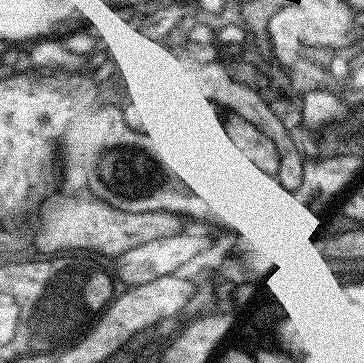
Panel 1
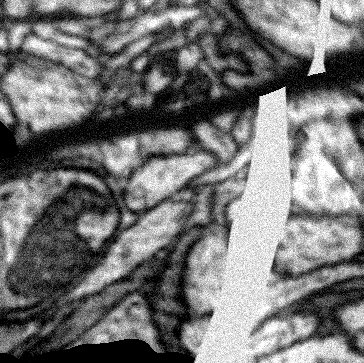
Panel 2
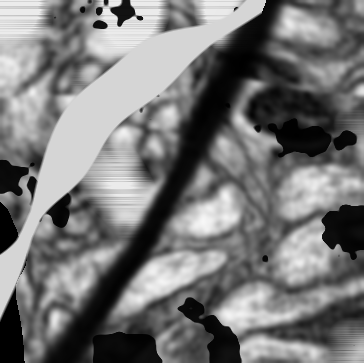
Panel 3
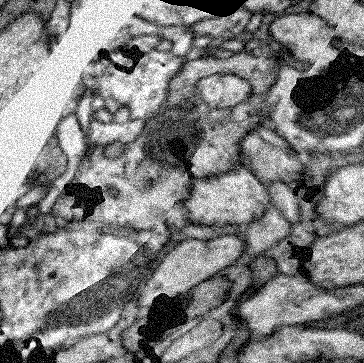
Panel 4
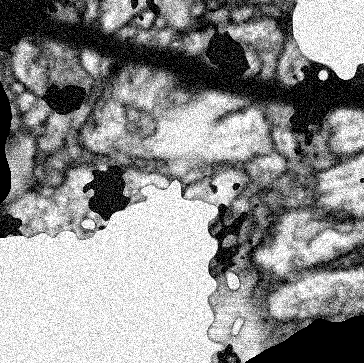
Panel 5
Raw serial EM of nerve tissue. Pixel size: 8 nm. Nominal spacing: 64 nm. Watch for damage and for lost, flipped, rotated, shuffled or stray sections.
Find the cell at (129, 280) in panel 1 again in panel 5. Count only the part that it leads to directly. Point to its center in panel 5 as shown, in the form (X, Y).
(235, 140)

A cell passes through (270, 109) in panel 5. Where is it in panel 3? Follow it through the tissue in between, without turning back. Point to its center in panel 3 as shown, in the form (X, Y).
(229, 151)

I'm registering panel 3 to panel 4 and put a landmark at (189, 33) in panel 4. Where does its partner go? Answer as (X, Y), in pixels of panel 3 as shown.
(182, 4)

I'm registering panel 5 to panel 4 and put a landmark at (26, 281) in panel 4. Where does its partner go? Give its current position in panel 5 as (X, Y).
(60, 226)

